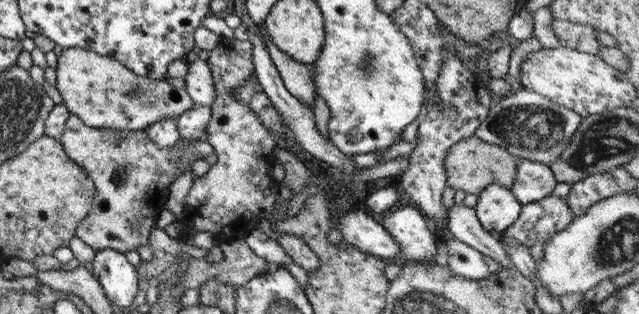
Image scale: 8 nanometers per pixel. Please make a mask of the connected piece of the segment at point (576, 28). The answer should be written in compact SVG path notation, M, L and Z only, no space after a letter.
M563 19L552 20L551 31L555 33L559 46L575 49L577 52L599 55L602 45L596 41L596 31L589 25Z

